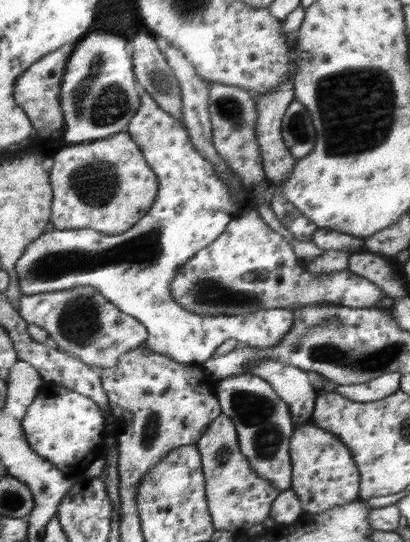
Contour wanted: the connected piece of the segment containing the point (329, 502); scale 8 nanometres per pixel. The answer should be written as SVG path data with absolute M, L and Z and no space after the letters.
M309 420L293 431L289 452L292 464L291 488L300 497L304 512L326 512L327 509L360 499L360 471L355 466L351 450L336 434L313 425Z

